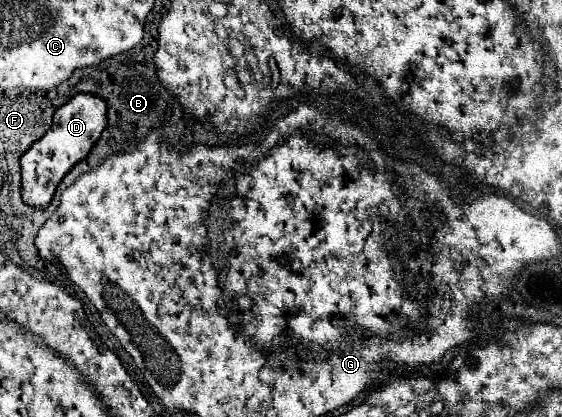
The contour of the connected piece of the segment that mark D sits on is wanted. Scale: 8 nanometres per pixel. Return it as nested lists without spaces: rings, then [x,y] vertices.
[[[78,94],[70,102],[60,106],[54,114],[52,128],[38,142],[34,142],[20,158],[22,200],[38,208],[48,206],[60,180],[68,174],[72,166],[76,166],[80,160],[88,156],[90,148],[100,138],[104,126],[106,126],[106,102],[102,102],[102,98],[90,94]]]

